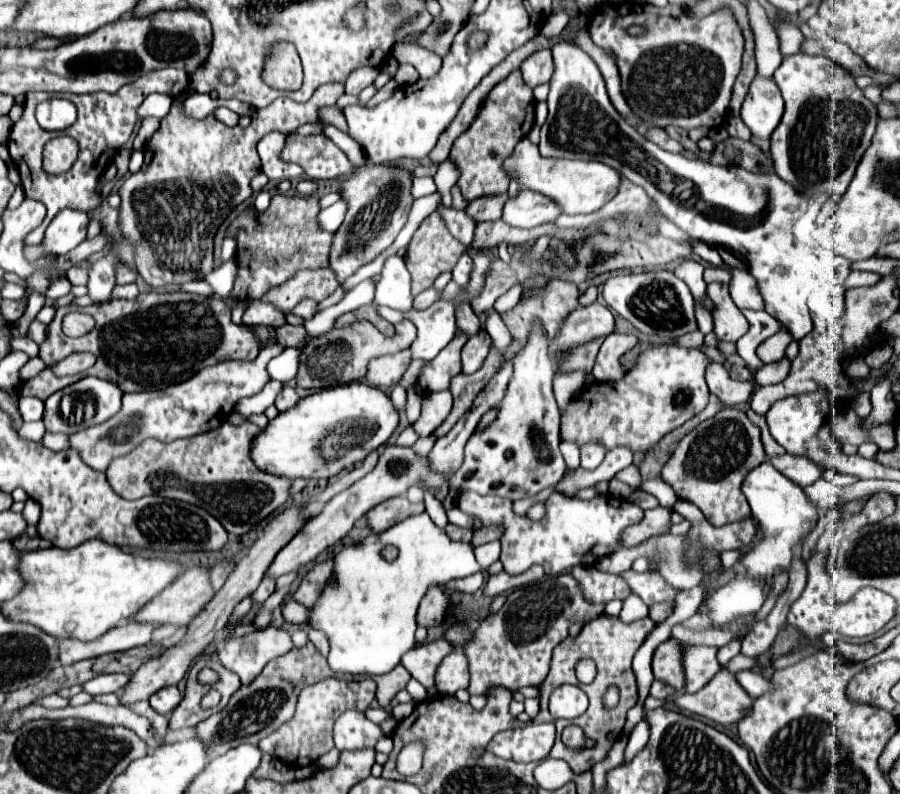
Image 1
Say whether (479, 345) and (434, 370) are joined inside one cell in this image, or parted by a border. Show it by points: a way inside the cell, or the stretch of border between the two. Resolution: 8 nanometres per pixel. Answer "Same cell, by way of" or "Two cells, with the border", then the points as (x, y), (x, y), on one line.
Two cells, with the border (462, 373), (460, 352), (468, 340)

